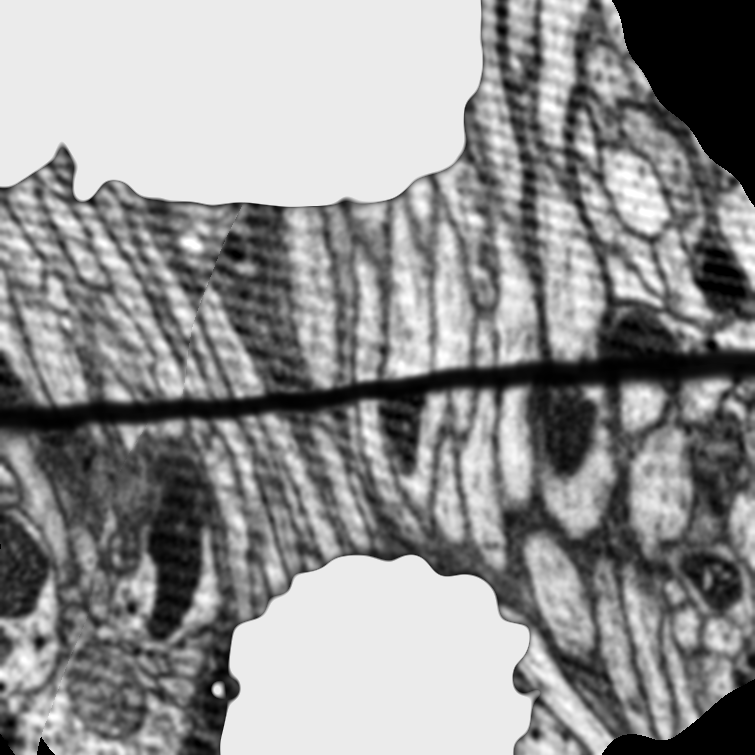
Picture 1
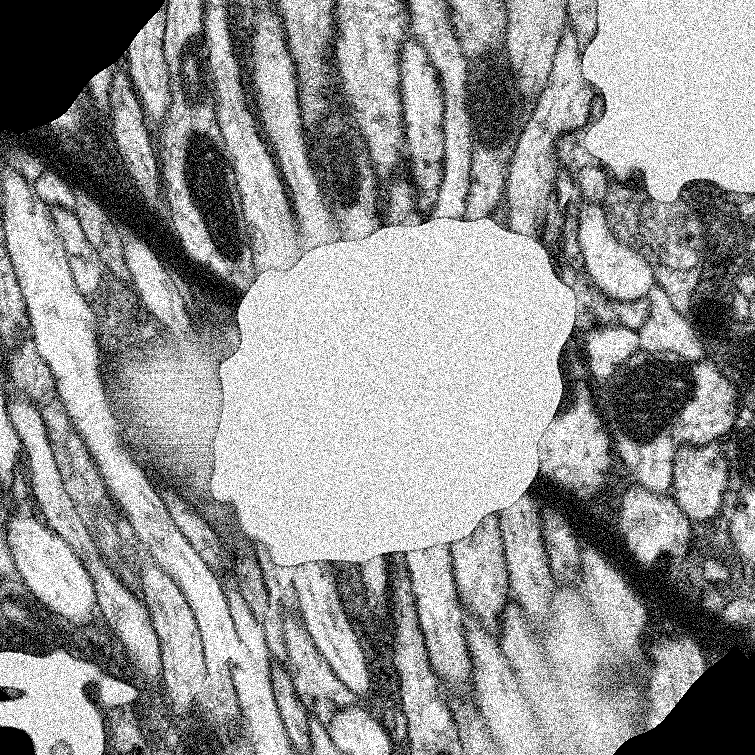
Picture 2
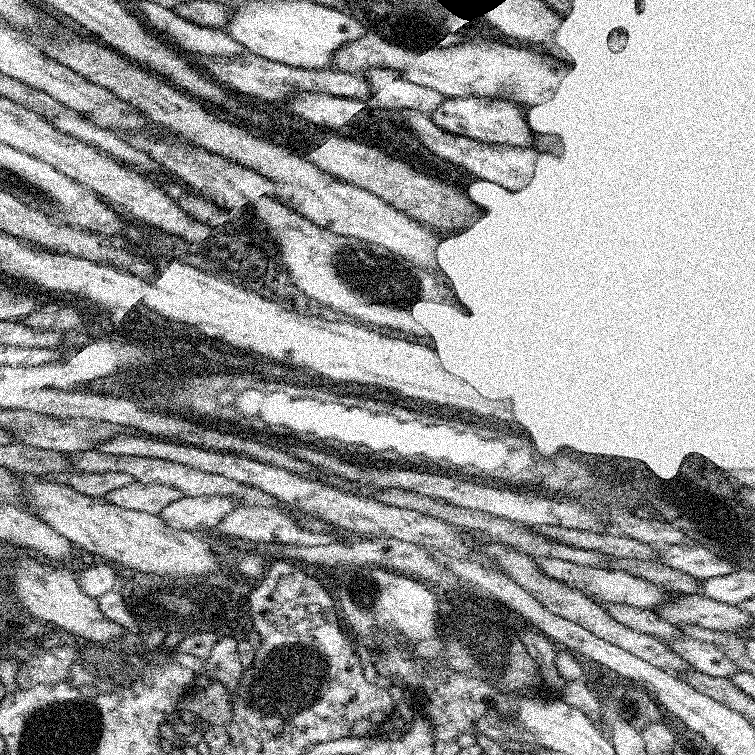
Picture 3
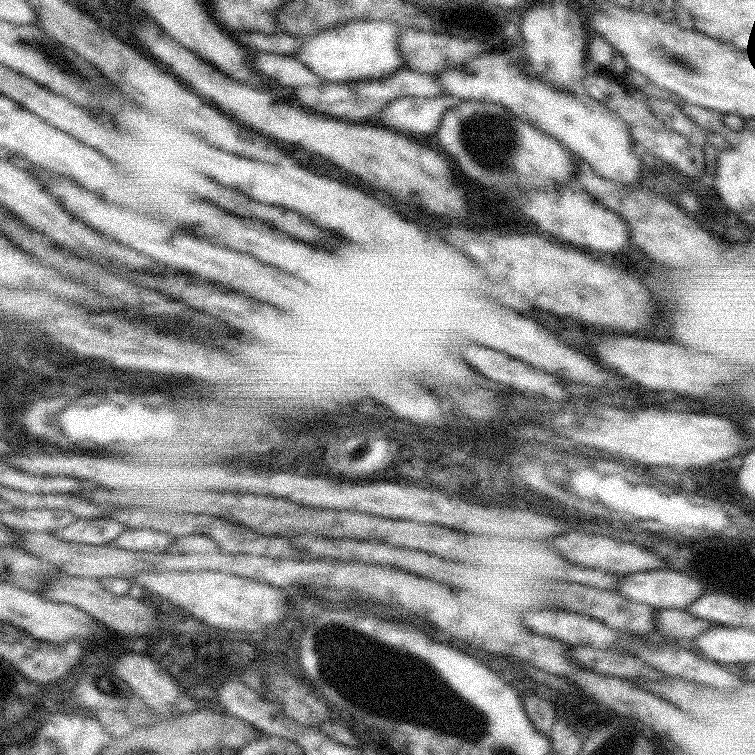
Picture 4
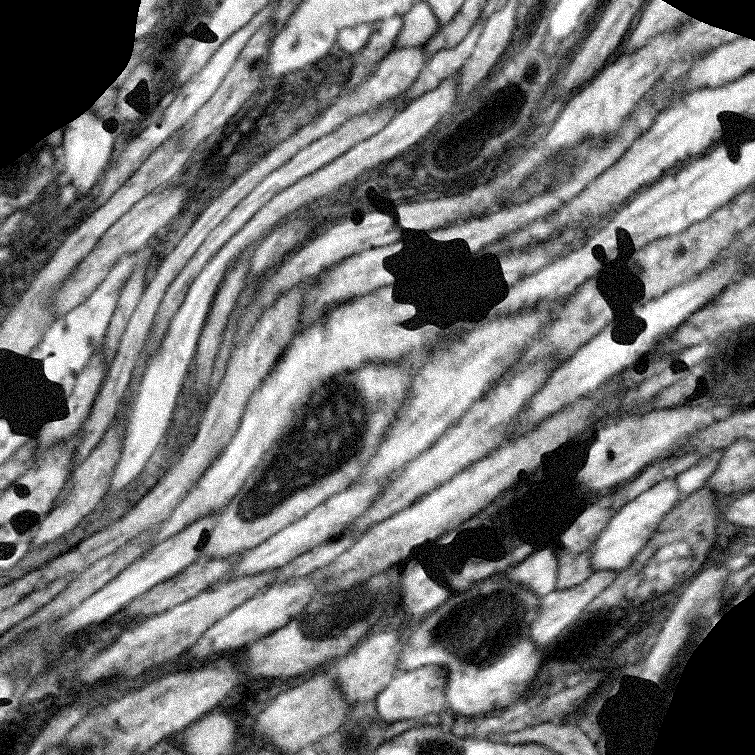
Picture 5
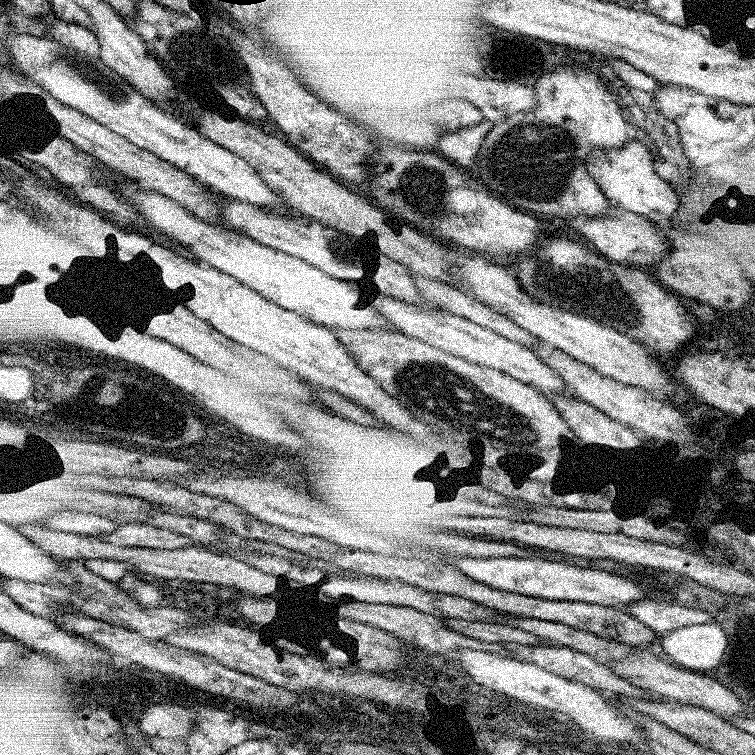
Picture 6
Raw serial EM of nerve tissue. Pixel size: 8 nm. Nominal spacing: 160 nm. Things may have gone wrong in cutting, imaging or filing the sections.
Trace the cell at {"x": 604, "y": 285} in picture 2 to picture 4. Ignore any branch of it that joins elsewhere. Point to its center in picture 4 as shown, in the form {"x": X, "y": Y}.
{"x": 367, "y": 51}

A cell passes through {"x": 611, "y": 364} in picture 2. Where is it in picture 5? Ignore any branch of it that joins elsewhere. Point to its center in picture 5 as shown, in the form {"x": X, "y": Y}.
{"x": 535, "y": 571}

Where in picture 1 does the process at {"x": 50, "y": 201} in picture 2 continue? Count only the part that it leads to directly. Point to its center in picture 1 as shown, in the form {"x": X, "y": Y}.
{"x": 92, "y": 275}

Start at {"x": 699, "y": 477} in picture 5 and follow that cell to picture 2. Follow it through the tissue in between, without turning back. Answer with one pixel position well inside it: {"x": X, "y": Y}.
{"x": 593, "y": 182}

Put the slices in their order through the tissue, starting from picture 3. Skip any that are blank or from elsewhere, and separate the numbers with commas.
3, 4, 1, 6, 5, 2

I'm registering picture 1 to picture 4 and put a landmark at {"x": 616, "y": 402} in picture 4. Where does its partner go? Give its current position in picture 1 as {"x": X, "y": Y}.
{"x": 477, "y": 537}

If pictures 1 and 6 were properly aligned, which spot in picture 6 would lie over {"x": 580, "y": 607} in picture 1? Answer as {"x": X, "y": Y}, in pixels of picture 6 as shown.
{"x": 708, "y": 363}

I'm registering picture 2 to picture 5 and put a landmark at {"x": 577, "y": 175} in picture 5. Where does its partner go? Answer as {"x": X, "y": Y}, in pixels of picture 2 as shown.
{"x": 217, "y": 162}

